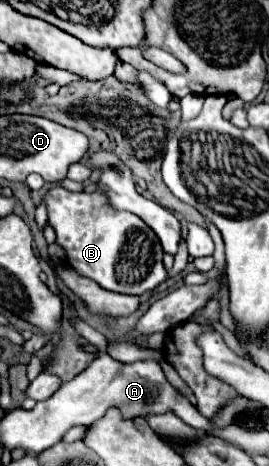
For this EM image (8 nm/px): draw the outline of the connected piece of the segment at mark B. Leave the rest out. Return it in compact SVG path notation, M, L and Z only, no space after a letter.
M53 186L43 194L49 214L49 226L55 230L55 242L65 252L65 262L95 280L101 288L119 294L141 296L153 290L167 278L163 266L163 248L155 232L135 214L115 210L107 196L101 192L69 192L67 188Z

